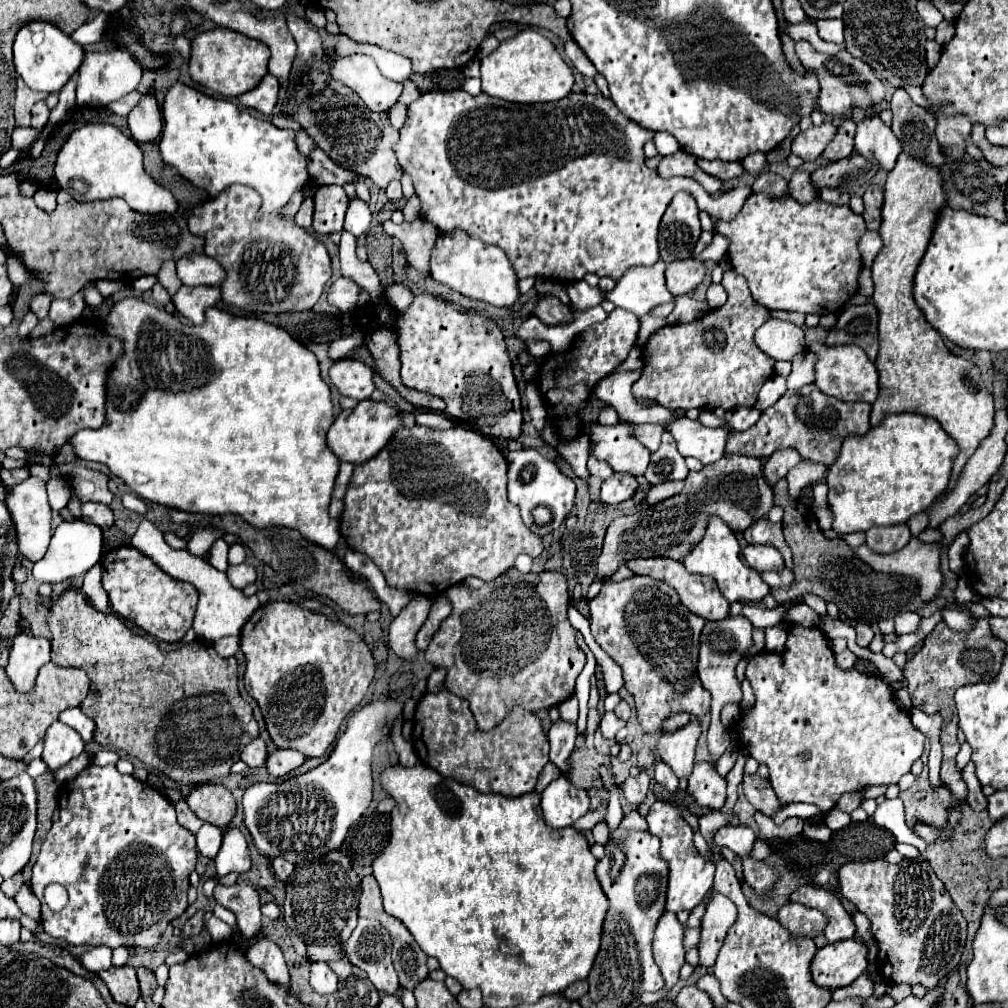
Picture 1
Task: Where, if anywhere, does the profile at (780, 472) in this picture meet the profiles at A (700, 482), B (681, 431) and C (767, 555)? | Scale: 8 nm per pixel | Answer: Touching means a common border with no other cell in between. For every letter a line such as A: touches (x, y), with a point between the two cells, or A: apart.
A: touches (764, 474)
B: apart
C: apart

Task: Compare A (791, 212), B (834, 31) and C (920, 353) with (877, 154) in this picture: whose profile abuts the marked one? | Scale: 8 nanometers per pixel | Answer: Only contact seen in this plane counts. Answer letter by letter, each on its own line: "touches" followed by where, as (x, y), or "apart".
A: apart
B: apart
C: touches (895, 162)

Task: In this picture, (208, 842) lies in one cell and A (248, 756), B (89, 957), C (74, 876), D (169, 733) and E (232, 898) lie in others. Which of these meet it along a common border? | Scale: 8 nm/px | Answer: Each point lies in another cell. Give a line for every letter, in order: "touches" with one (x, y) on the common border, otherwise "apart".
A: apart
B: apart
C: touches (195, 844)
D: apart
E: apart

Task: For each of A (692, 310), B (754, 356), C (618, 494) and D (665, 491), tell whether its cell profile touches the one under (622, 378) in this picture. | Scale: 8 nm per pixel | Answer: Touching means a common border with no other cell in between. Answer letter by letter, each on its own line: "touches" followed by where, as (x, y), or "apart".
A: apart
B: touches (635, 384)
C: apart
D: apart

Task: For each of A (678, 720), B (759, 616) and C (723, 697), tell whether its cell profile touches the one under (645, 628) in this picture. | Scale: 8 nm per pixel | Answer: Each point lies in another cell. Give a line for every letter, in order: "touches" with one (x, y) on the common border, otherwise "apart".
A: touches (675, 713)
B: apart
C: touches (696, 668)

